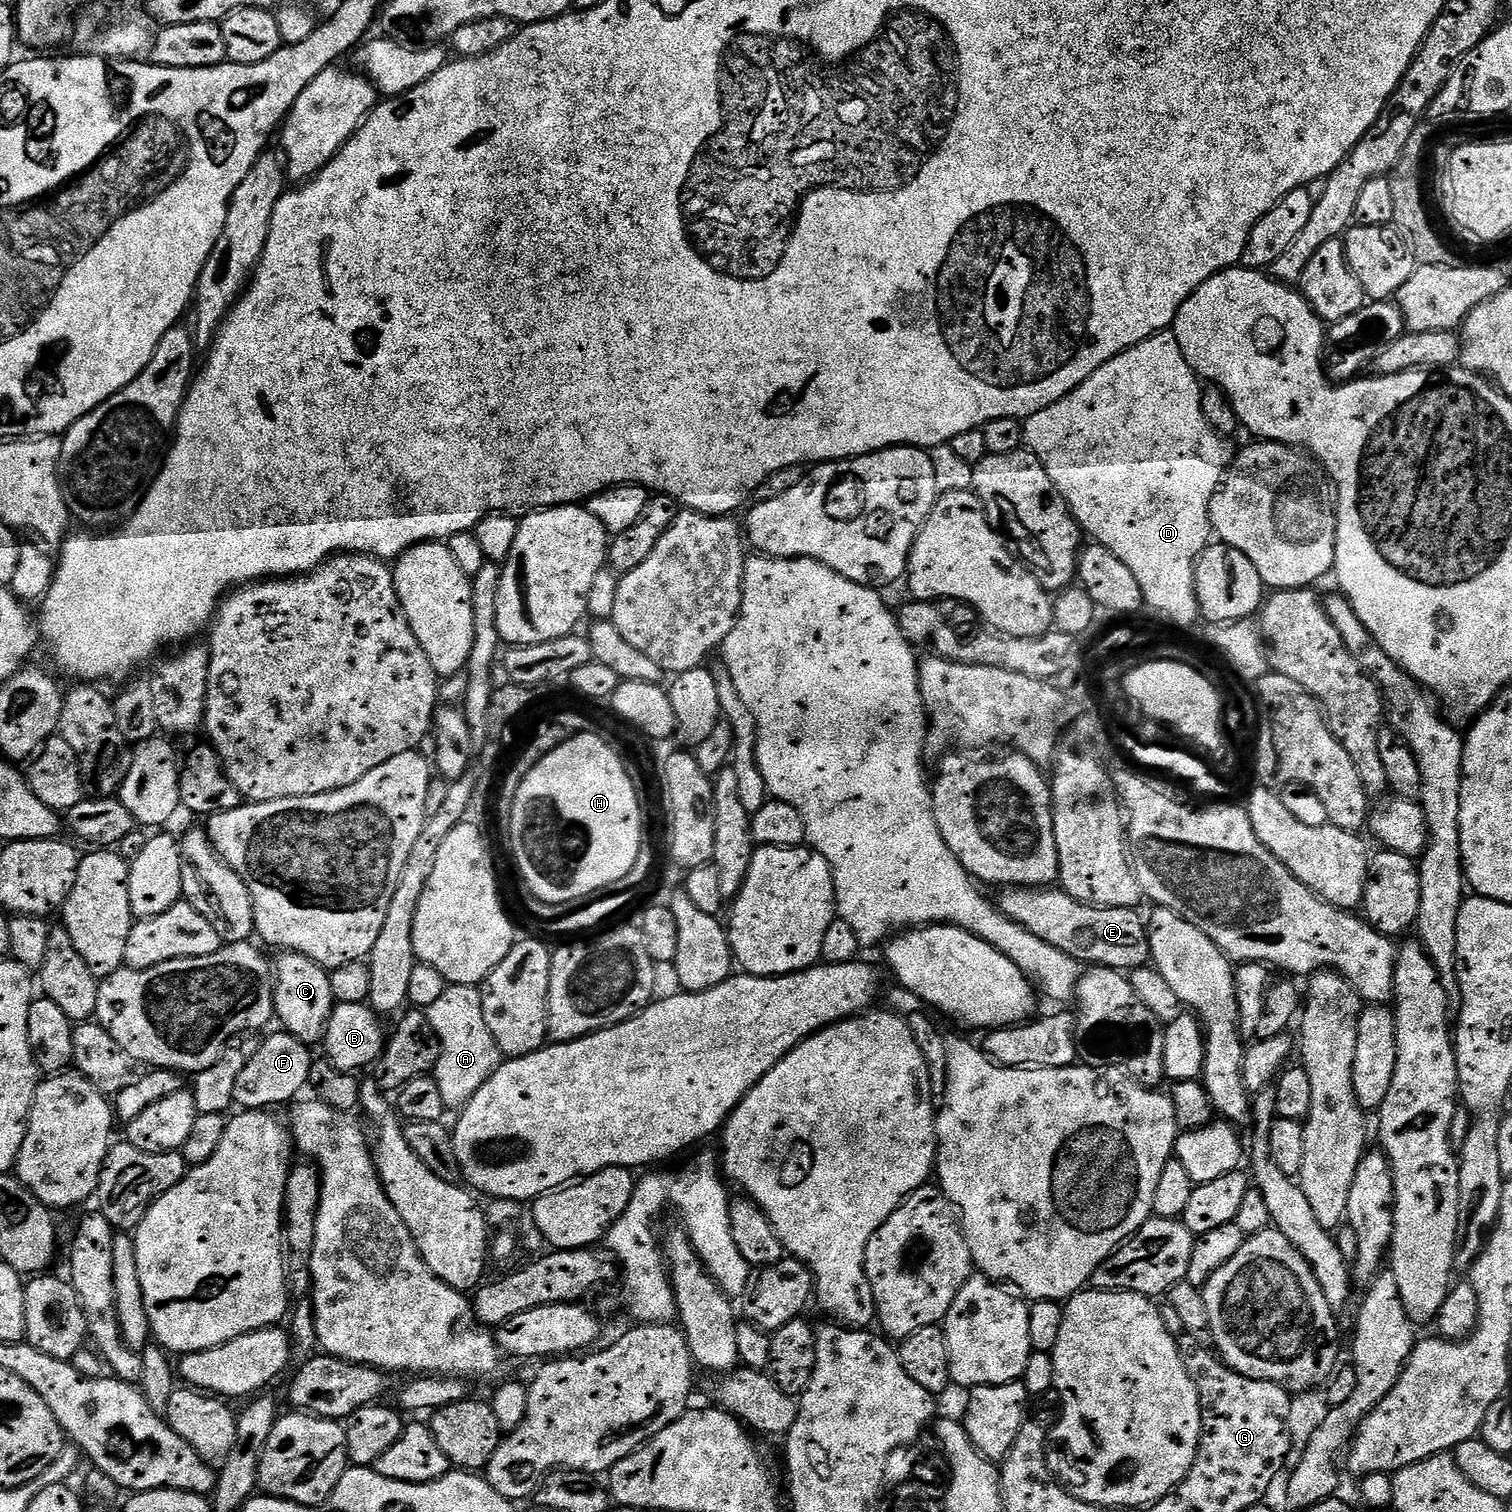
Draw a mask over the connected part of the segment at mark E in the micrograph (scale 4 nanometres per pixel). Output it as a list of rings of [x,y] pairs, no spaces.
[[[1049,886],[1039,890],[1035,888],[1005,888],[999,893],[998,907],[1002,914],[1006,914],[1014,922],[1018,922],[1020,926],[1026,926],[1028,930],[1034,933],[1038,938],[1042,938],[1044,942],[1050,942],[1050,946],[1054,946],[1058,950],[1062,950],[1066,954],[1070,954],[1070,958],[1080,961],[1084,966],[1099,966],[1102,968],[1115,968],[1117,970],[1131,970],[1134,968],[1143,968],[1151,961],[1152,951],[1150,950],[1150,942],[1148,941],[1148,926],[1145,917],[1140,917],[1141,914],[1135,908],[1099,908],[1093,904],[1083,904],[1074,898],[1070,898],[1070,894],[1066,894],[1059,887]]]

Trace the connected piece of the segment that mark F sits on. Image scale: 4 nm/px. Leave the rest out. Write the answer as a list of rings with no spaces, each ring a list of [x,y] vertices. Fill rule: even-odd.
[[[276,1030],[273,1036],[259,1041],[246,1066],[242,1066],[242,1074],[238,1074],[238,1086],[234,1086],[236,1104],[244,1110],[276,1110],[279,1104],[291,1105],[301,1095],[299,1092],[309,1087],[314,1059],[312,1052],[309,1045],[283,1030]]]

